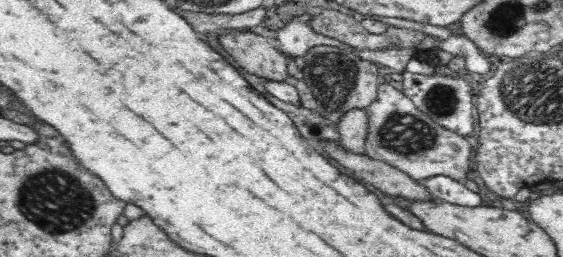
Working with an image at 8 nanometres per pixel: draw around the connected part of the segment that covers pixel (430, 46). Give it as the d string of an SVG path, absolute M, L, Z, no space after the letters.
M453 34L445 42L435 42L433 38L427 38L421 44L421 48L425 48L425 50L443 50L443 52L449 52L453 56L463 56L467 72L475 72L475 74L483 74L483 76L489 76L493 72L493 66L495 66L495 62L489 62L479 52L479 46L471 38L467 38L465 34Z

